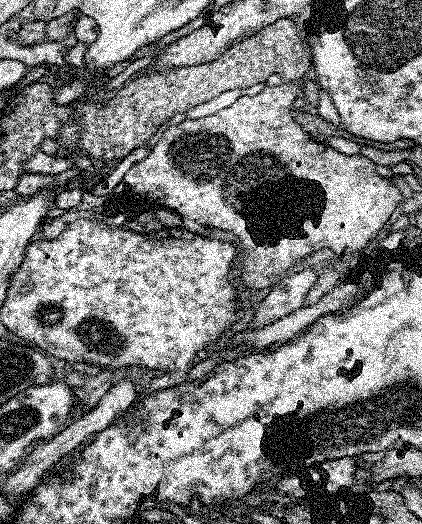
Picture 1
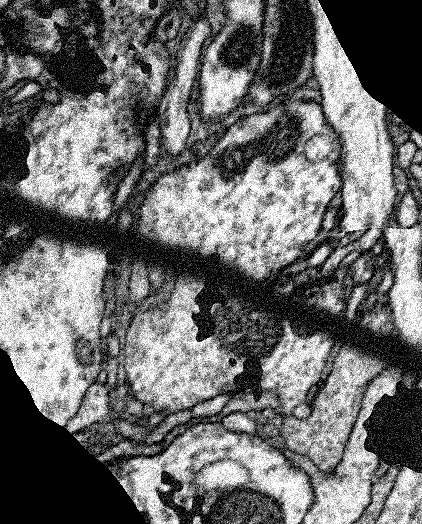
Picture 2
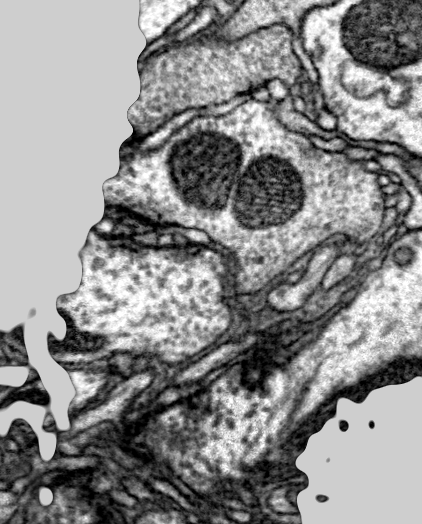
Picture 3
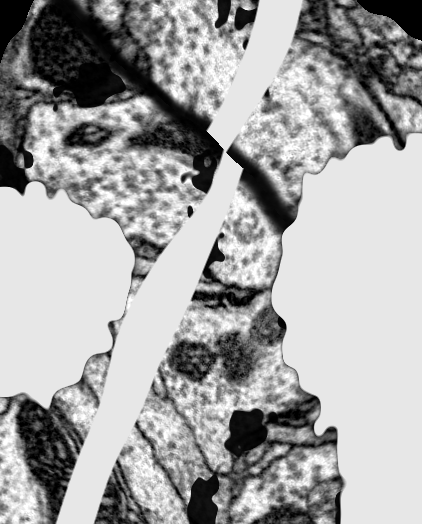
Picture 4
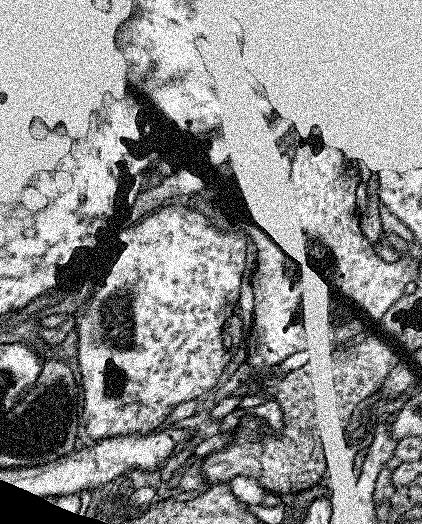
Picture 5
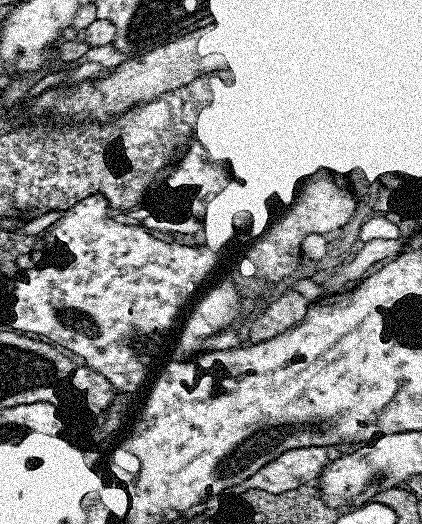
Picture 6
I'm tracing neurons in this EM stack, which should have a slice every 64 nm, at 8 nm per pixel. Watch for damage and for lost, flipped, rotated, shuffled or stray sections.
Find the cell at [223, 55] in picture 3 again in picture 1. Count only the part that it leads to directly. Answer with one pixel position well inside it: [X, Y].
[128, 122]

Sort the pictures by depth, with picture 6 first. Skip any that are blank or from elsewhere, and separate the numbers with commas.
6, 4, 5, 1, 2, 3

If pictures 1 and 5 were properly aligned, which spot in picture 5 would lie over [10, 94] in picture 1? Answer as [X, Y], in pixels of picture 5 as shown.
[309, 495]

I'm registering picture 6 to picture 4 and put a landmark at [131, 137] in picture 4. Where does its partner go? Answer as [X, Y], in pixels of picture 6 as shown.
[104, 329]

